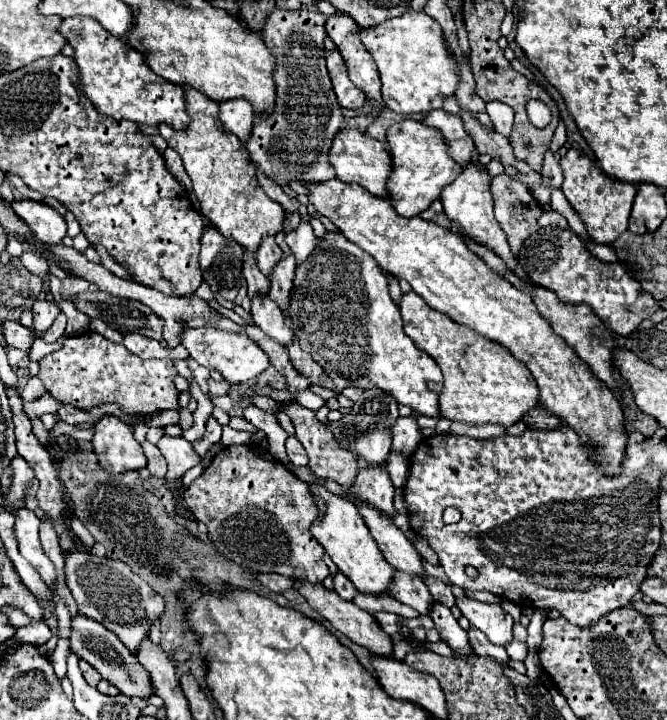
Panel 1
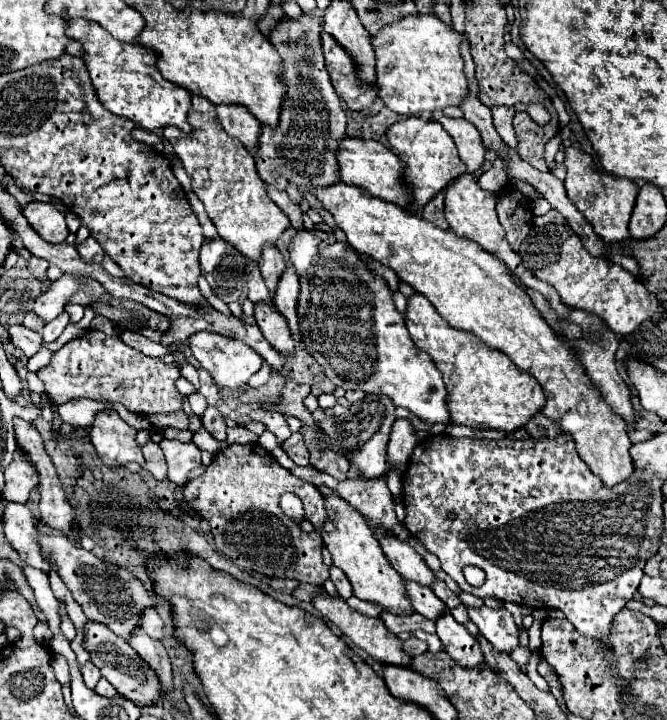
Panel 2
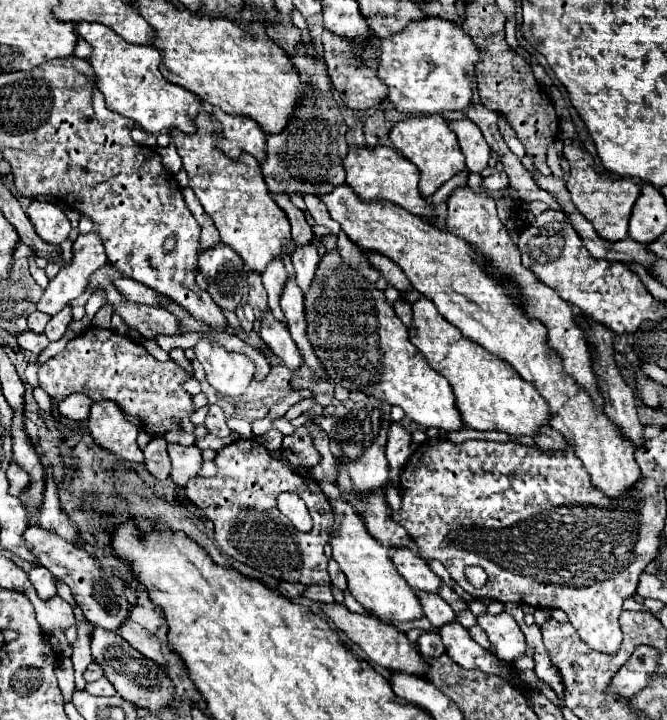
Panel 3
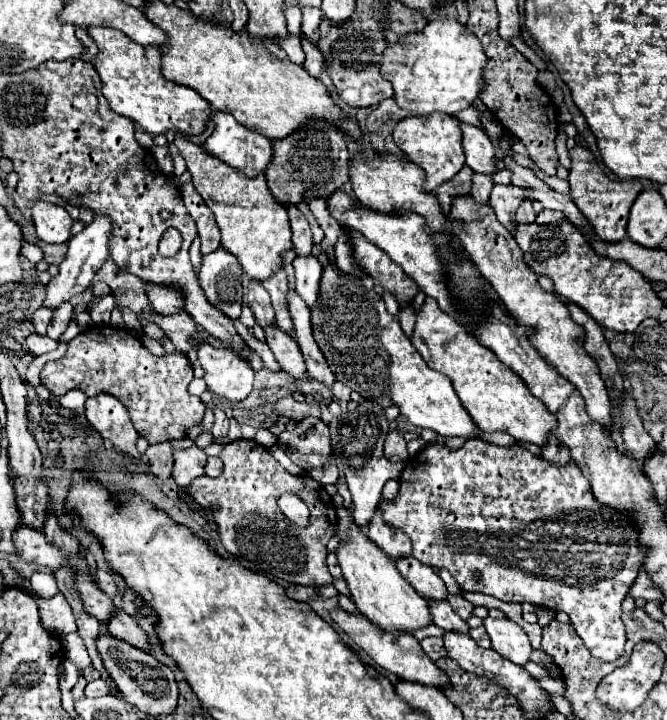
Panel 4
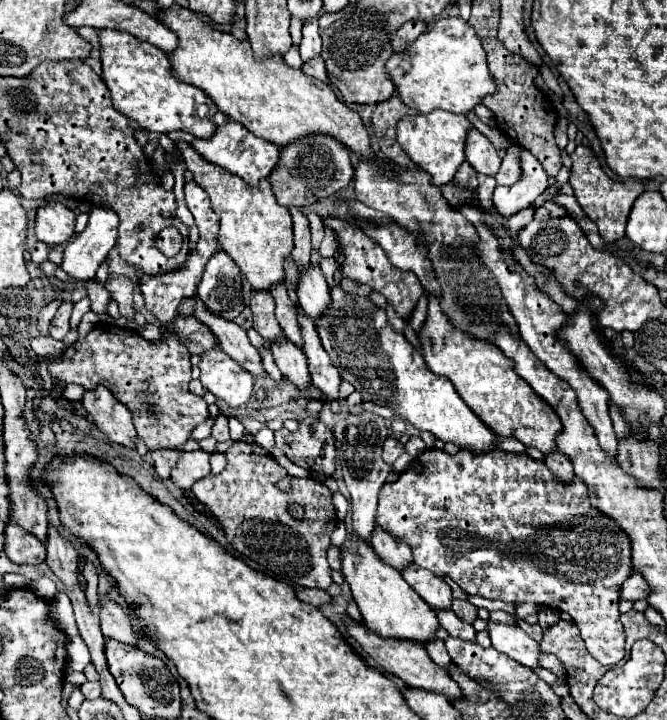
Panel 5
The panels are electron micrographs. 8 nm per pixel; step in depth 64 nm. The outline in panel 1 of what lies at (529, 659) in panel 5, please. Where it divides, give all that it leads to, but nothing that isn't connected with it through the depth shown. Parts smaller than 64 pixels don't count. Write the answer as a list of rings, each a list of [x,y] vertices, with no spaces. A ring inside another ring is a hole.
[[[458,598],[456,606],[470,620],[470,624],[486,634],[486,638],[496,646],[506,646],[514,640],[512,628],[514,620],[500,604],[482,604],[474,598]]]

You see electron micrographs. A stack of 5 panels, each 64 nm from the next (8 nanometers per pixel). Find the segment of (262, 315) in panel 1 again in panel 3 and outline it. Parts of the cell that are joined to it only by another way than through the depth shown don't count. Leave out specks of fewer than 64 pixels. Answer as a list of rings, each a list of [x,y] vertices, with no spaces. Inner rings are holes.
[[[272,314],[262,320],[260,338],[266,342],[266,346],[272,350],[272,354],[290,370],[298,370],[302,364],[302,356],[298,352],[298,346],[294,344],[288,328],[280,324]]]

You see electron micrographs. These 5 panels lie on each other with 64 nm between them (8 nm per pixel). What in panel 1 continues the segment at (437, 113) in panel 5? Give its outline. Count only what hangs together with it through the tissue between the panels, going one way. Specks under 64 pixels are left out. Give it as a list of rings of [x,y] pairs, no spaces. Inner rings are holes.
[[[402,120],[392,124],[386,132],[386,142],[394,158],[394,170],[388,178],[388,192],[392,206],[404,218],[418,216],[422,210],[426,210],[440,196],[442,188],[448,186],[462,172],[462,166],[448,156],[442,132],[418,120]]]

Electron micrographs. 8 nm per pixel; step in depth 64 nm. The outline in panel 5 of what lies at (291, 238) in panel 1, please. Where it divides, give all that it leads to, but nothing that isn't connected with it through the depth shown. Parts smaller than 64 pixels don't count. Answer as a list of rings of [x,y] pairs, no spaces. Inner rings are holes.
[[[310,266],[304,274],[300,274],[298,300],[300,300],[302,312],[306,312],[306,316],[314,322],[318,320],[318,316],[322,316],[330,308],[330,304],[332,304],[330,288],[328,288],[320,268]]]

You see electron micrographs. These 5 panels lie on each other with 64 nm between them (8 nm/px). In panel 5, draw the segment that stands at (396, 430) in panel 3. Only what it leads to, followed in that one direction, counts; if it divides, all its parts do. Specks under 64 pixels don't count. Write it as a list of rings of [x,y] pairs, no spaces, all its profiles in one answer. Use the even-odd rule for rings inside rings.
[[[388,438],[382,446],[382,458],[388,462],[388,464],[394,464],[398,460],[398,456],[404,452],[404,446],[396,440],[396,438]]]

